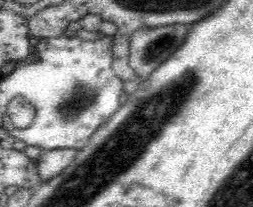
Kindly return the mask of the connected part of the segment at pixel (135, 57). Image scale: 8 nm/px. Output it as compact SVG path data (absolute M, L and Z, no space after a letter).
M171 24L156 28L137 29L129 39L129 65L141 80L160 64L165 63L185 41L189 25Z

